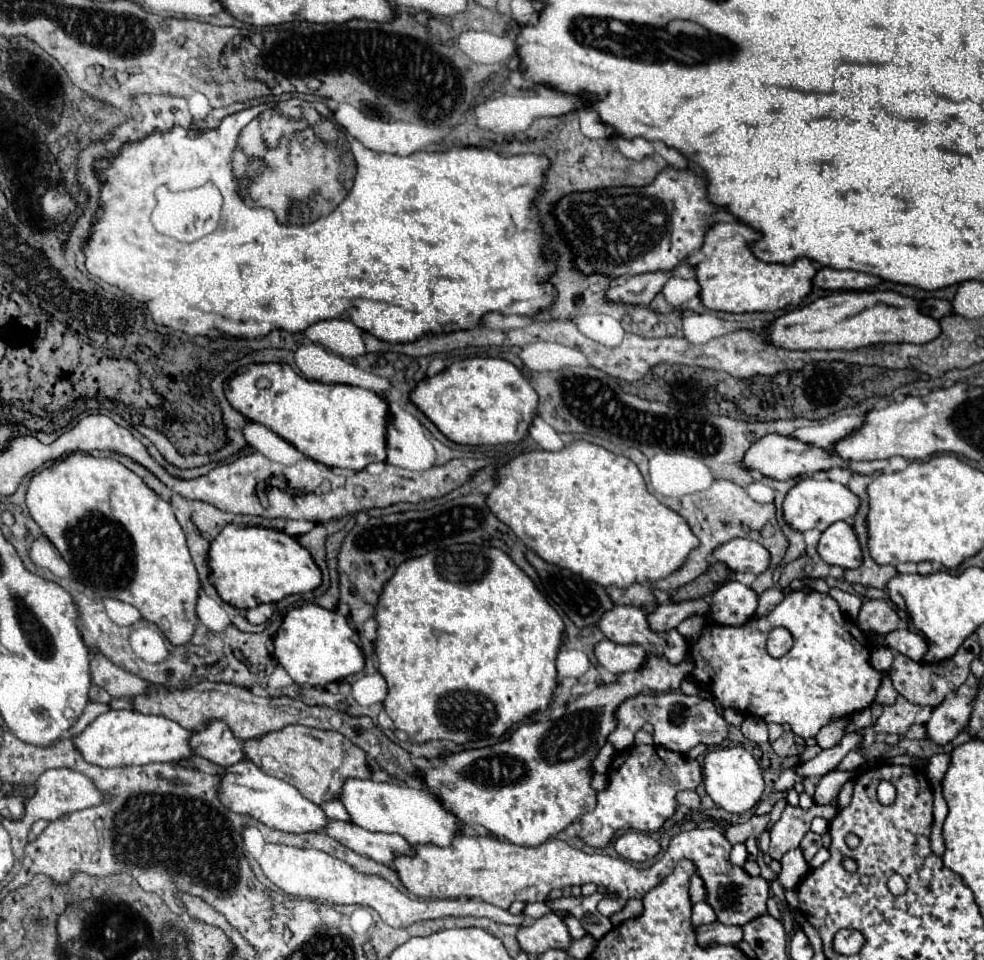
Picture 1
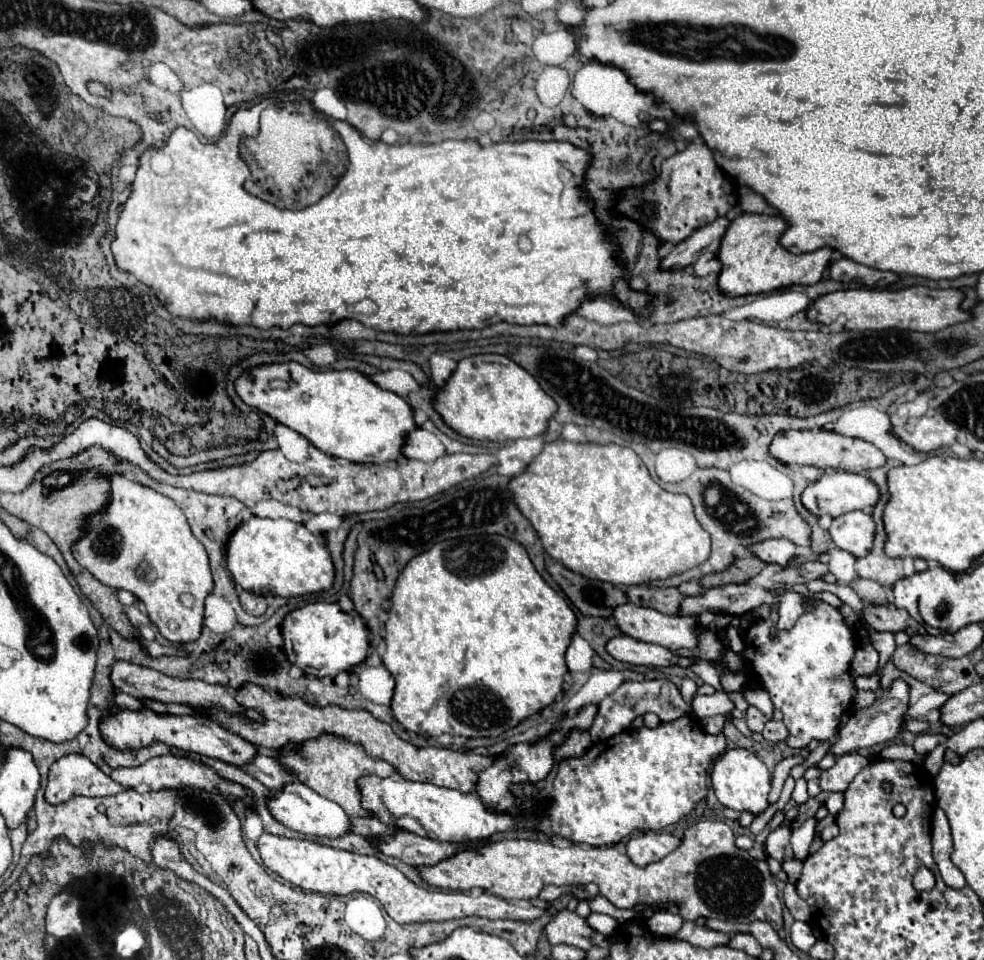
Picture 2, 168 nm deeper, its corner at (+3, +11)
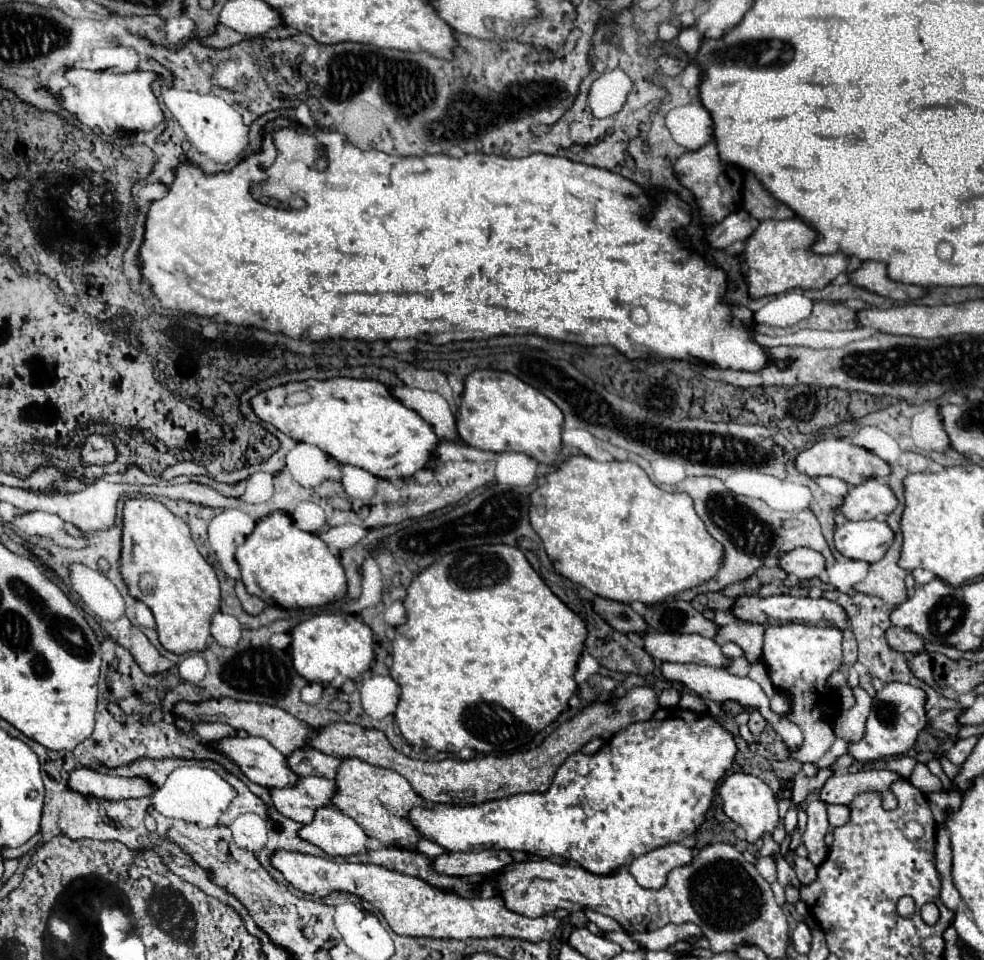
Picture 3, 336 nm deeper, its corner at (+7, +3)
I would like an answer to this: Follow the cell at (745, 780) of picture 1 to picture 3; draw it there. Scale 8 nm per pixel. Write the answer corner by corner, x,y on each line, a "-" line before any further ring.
746,772
728,774
718,786
718,796
722,798
724,814
746,830
748,842
756,842
760,836
770,836
774,826
778,824
778,806
776,806
774,792
766,782
762,782
754,774
746,774

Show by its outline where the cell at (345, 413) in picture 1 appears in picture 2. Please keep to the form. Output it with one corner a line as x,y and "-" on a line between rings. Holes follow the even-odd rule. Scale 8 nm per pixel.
298,362
268,364
240,376
236,392
248,406
300,432
322,452
360,464
382,464
402,458
406,436
418,428
412,406
398,394
374,384
360,370
312,370
-
272,380
286,380
290,388
274,390
270,388

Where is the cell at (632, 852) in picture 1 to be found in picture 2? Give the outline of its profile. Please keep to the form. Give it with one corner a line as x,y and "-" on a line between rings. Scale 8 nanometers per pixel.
646,832
640,838
630,838
626,848
628,848
628,858
636,866
648,866
656,860
662,860
672,852
674,848
680,846
680,838
672,836
670,832

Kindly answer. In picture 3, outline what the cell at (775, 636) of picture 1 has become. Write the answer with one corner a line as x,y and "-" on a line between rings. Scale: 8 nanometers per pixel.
752,594
752,596
738,596
734,600
734,606
730,608
730,612
744,622
749,622
749,612
755,614
755,612
765,612
768,620
776,620
776,624
810,624
810,626
834,626
834,628
840,628
840,630
846,630
848,628
848,618
846,618
846,612
844,608
840,608
836,602
832,600
826,600
826,598
810,598
810,596
802,596
802,598
796,598
796,596
758,596
758,594

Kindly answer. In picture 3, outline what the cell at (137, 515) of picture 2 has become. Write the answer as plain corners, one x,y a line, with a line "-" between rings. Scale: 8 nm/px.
128,498
124,502
122,524
120,574
128,592
152,610
160,644
174,654
202,652
210,640
210,616
220,610
220,586
214,568
198,552
188,524
152,498

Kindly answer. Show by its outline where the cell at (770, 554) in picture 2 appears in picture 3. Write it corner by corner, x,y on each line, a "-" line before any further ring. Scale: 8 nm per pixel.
794,548
790,552
784,552
778,558
778,566
786,574
794,574
800,580
808,580
808,578
818,576
822,582
828,582
824,558
820,556
820,552
814,552
810,548

